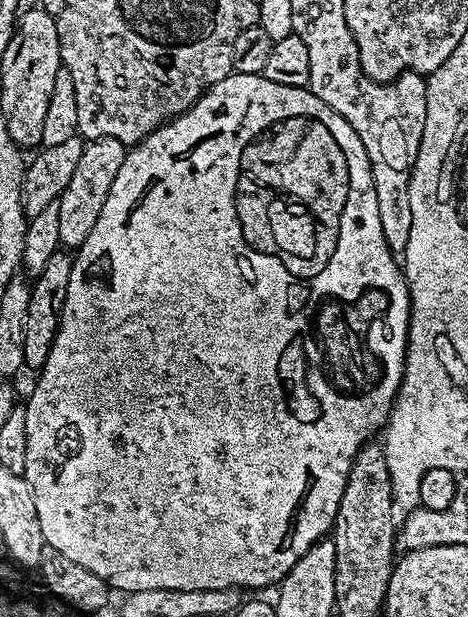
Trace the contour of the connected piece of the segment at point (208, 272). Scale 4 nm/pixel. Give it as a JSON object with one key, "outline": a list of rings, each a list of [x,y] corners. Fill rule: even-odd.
{"outline":[[[234,72],[234,73],[231,73],[231,74],[229,74],[229,75],[227,75],[227,77],[226,77],[226,78],[224,78],[224,79],[223,79],[223,80],[219,80],[219,84],[215,84],[215,85],[214,85],[214,86],[212,86],[212,88],[210,88],[210,90],[206,90],[206,91],[205,91],[205,95],[203,95],[203,96],[202,96],[202,97],[201,97],[201,99],[199,99],[199,101],[197,101],[197,103],[196,103],[196,104],[194,104],[194,105],[193,105],[193,106],[192,106],[192,108],[190,108],[190,110],[188,110],[188,111],[187,111],[187,113],[186,113],[186,114],[181,114],[181,115],[180,115],[180,116],[179,116],[179,117],[177,117],[177,118],[174,118],[174,119],[173,119],[173,121],[172,121],[172,122],[167,122],[167,123],[165,123],[165,125],[163,125],[163,126],[161,126],[161,127],[159,127],[159,129],[157,129],[157,131],[156,131],[156,132],[155,132],[155,133],[154,133],[154,134],[149,134],[149,135],[148,135],[148,136],[146,136],[146,138],[144,138],[144,139],[143,139],[143,141],[141,141],[141,142],[139,142],[139,143],[137,143],[137,145],[136,145],[136,146],[134,146],[134,147],[132,147],[132,149],[130,149],[130,150],[129,150],[129,151],[128,151],[128,153],[126,153],[126,156],[125,156],[125,159],[124,159],[124,160],[123,160],[123,168],[119,168],[119,176],[115,176],[115,184],[111,184],[111,196],[107,196],[107,204],[103,204],[103,212],[99,212],[99,220],[98,220],[98,221],[97,221],[97,223],[96,223],[96,224],[95,224],[95,228],[91,228],[91,232],[90,232],[90,233],[89,233],[89,234],[88,234],[88,236],[87,236],[87,240],[83,240],[83,244],[82,244],[82,245],[81,245],[81,247],[79,247],[79,249],[78,249],[78,250],[77,250],[77,251],[76,251],[76,254],[75,254],[75,257],[74,257],[74,259],[73,259],[73,267],[72,267],[72,268],[71,268],[71,284],[67,284],[67,296],[66,296],[66,297],[65,297],[65,303],[64,303],[64,304],[63,304],[63,308],[62,308],[62,309],[61,309],[61,323],[60,323],[60,324],[59,324],[59,328],[58,328],[58,329],[57,329],[57,335],[56,335],[56,336],[55,336],[55,340],[54,340],[54,341],[53,341],[53,343],[52,343],[52,344],[51,344],[51,356],[47,356],[47,364],[46,364],[46,365],[45,365],[45,366],[43,366],[43,367],[41,367],[41,369],[40,369],[40,371],[39,371],[39,373],[38,373],[38,374],[37,374],[37,375],[36,375],[36,378],[37,378],[37,377],[38,377],[38,378],[37,378],[37,387],[35,387],[35,388],[34,388],[34,390],[33,390],[33,396],[32,396],[32,397],[31,397],[31,398],[30,398],[30,400],[27,400],[27,401],[26,401],[26,402],[25,402],[25,403],[24,403],[24,406],[25,406],[25,408],[26,408],[26,420],[27,420],[27,460],[26,460],[26,470],[25,470],[25,474],[24,474],[24,478],[26,478],[26,480],[28,480],[28,481],[29,481],[29,484],[30,484],[30,486],[32,486],[32,488],[33,488],[33,495],[34,495],[34,496],[35,496],[35,512],[39,512],[39,524],[40,524],[40,525],[41,525],[41,527],[42,527],[42,528],[43,528],[43,536],[44,536],[44,537],[45,537],[45,540],[46,540],[46,543],[47,543],[47,546],[48,546],[48,549],[51,549],[51,550],[54,550],[54,551],[55,551],[55,552],[59,552],[59,553],[60,553],[60,554],[62,554],[62,555],[63,555],[63,556],[67,556],[67,560],[71,560],[71,561],[73,561],[73,563],[75,563],[75,564],[79,564],[79,568],[87,568],[87,572],[95,572],[95,576],[99,576],[99,577],[100,577],[100,578],[102,578],[102,579],[103,579],[103,580],[104,580],[104,582],[105,582],[105,583],[107,583],[107,585],[108,585],[108,586],[109,586],[109,587],[111,587],[111,588],[112,588],[112,589],[113,589],[113,590],[114,590],[114,591],[117,591],[117,590],[121,590],[121,591],[120,591],[120,592],[132,592],[132,591],[135,591],[135,590],[150,590],[150,589],[151,589],[151,588],[175,588],[175,589],[176,589],[176,590],[182,590],[182,591],[183,591],[183,592],[191,592],[191,591],[192,591],[192,590],[202,590],[202,589],[203,589],[203,588],[244,588],[244,589],[245,589],[245,590],[246,590],[246,591],[248,591],[248,590],[247,590],[247,589],[249,589],[249,590],[261,590],[261,589],[263,589],[263,588],[264,588],[264,586],[273,586],[273,587],[276,587],[276,586],[277,586],[277,585],[278,585],[278,584],[279,584],[279,583],[280,583],[280,582],[282,582],[282,580],[284,580],[284,578],[285,578],[285,577],[286,577],[286,576],[287,576],[287,572],[291,572],[291,568],[295,568],[295,564],[296,564],[296,563],[297,563],[297,561],[299,561],[299,560],[300,560],[300,559],[301,559],[301,557],[303,557],[303,556],[304,556],[304,554],[306,554],[306,552],[307,552],[307,551],[308,551],[308,550],[310,550],[310,549],[311,549],[311,547],[313,547],[313,546],[314,546],[314,545],[315,545],[315,544],[316,544],[316,543],[317,543],[317,542],[320,542],[320,541],[321,541],[321,539],[322,539],[322,538],[324,538],[324,537],[326,537],[326,535],[328,535],[328,534],[329,534],[329,533],[330,533],[330,531],[332,531],[332,529],[333,529],[333,524],[334,524],[334,522],[336,522],[336,521],[337,521],[337,513],[338,513],[338,512],[339,512],[339,500],[343,500],[343,490],[344,490],[344,488],[345,488],[345,485],[346,485],[346,484],[347,484],[347,480],[348,480],[348,479],[349,479],[349,473],[350,473],[350,472],[351,472],[351,468],[352,468],[352,467],[353,467],[353,462],[354,462],[354,461],[355,461],[355,459],[356,459],[356,458],[357,458],[357,451],[358,451],[358,450],[360,450],[360,449],[361,449],[361,447],[362,447],[362,446],[364,446],[364,445],[366,445],[366,443],[368,443],[368,442],[369,442],[369,441],[370,441],[370,439],[372,439],[372,438],[369,438],[369,437],[371,437],[371,436],[372,436],[372,434],[373,434],[373,433],[375,433],[375,432],[376,432],[376,430],[377,430],[377,429],[379,429],[379,430],[378,430],[378,431],[380,431],[380,430],[381,430],[381,429],[382,429],[382,427],[384,427],[384,426],[385,426],[385,425],[386,425],[386,423],[388,423],[388,420],[389,420],[389,415],[390,415],[390,414],[392,414],[392,413],[393,413],[393,404],[394,404],[394,402],[396,402],[396,401],[397,401],[397,391],[398,391],[398,390],[400,390],[400,389],[401,389],[401,379],[402,379],[402,378],[404,378],[404,377],[405,377],[405,349],[407,349],[407,348],[408,348],[408,347],[409,347],[409,311],[410,311],[410,309],[411,309],[411,307],[410,307],[410,304],[409,304],[409,284],[408,284],[408,281],[407,281],[407,279],[406,279],[406,277],[405,277],[405,275],[404,275],[404,273],[402,273],[402,271],[401,271],[401,270],[400,270],[400,269],[398,269],[398,266],[399,266],[399,262],[398,262],[398,259],[397,259],[397,258],[396,258],[396,257],[395,257],[395,255],[394,255],[394,253],[393,253],[393,251],[392,251],[392,250],[390,250],[390,249],[389,249],[389,245],[388,245],[388,244],[387,244],[387,240],[386,240],[386,239],[385,239],[385,237],[384,237],[384,236],[383,236],[383,224],[382,224],[382,223],[381,223],[381,221],[380,221],[380,220],[379,220],[379,200],[378,200],[378,199],[377,199],[377,189],[376,189],[376,188],[375,188],[375,184],[374,184],[374,183],[373,183],[373,182],[372,182],[372,180],[373,180],[373,165],[371,165],[371,163],[369,163],[369,157],[368,157],[368,156],[367,156],[367,152],[366,152],[366,151],[365,151],[365,149],[364,149],[364,148],[363,148],[363,140],[359,140],[359,136],[358,136],[358,135],[357,135],[357,133],[356,133],[356,132],[355,132],[355,128],[351,128],[351,124],[347,124],[347,120],[343,120],[343,116],[339,116],[339,115],[338,115],[338,114],[336,114],[336,113],[335,113],[335,112],[334,112],[334,110],[332,110],[332,108],[331,108],[331,107],[329,107],[329,106],[328,106],[328,105],[327,105],[327,104],[323,104],[323,102],[322,102],[322,101],[321,101],[321,100],[319,100],[319,96],[315,96],[315,95],[314,95],[314,94],[312,94],[312,93],[311,93],[311,91],[310,91],[310,90],[308,90],[308,88],[306,88],[306,87],[303,87],[303,86],[284,86],[284,85],[283,85],[283,84],[275,84],[275,83],[274,83],[274,82],[272,82],[272,81],[271,81],[271,80],[267,80],[267,79],[266,79],[266,78],[264,78],[264,77],[263,77],[263,76],[262,76],[262,75],[259,75],[259,74],[238,74],[238,73],[236,73],[236,72]]]}

